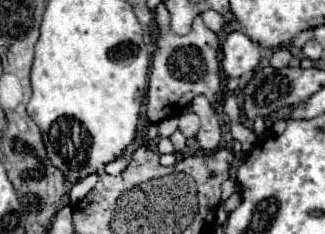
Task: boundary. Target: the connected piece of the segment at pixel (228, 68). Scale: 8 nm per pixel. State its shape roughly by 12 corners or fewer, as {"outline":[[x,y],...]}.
{"outline":[[242,31],[222,45],[222,67],[240,77],[260,63],[258,45]]}

